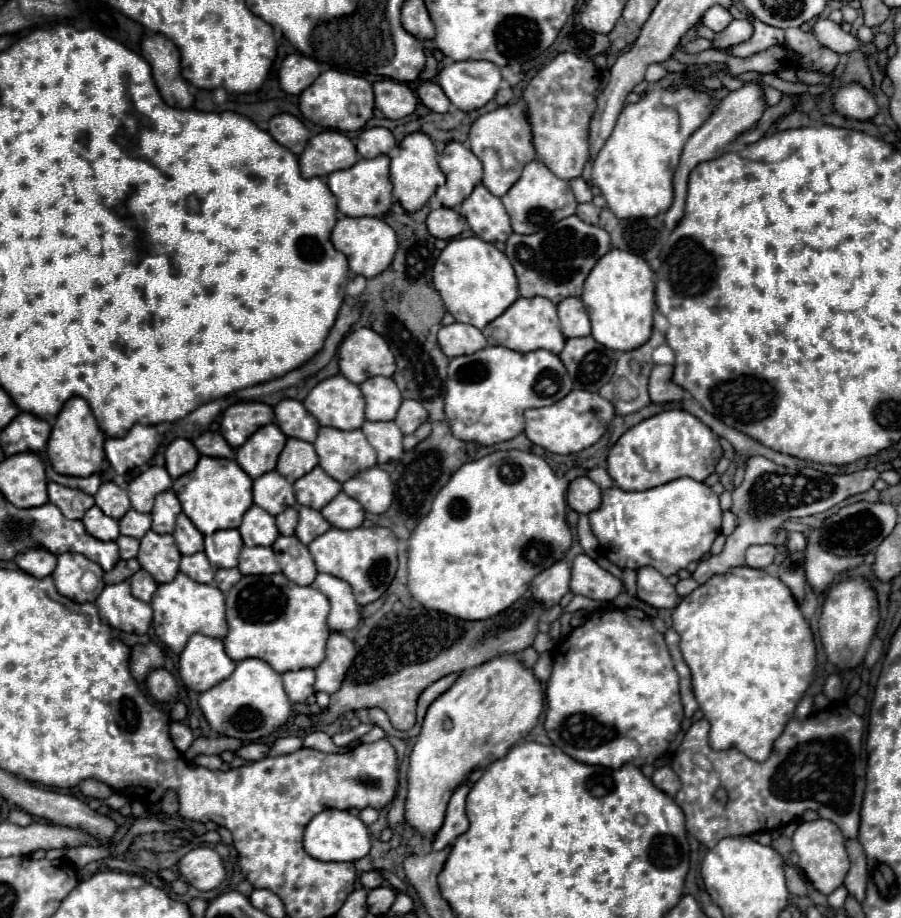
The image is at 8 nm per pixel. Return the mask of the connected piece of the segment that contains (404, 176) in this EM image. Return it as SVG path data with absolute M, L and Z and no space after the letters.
M410 133L400 141L398 153L392 157L390 163L390 181L394 187L394 197L406 211L418 211L428 201L428 197L444 183L444 173L438 167L434 143L426 133Z

